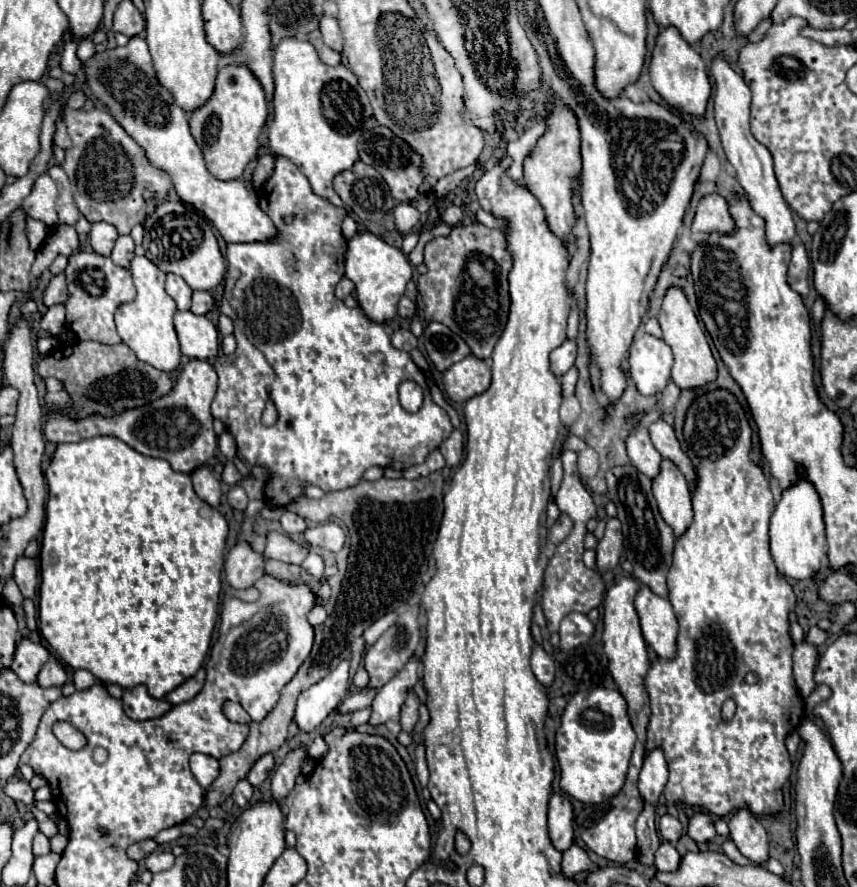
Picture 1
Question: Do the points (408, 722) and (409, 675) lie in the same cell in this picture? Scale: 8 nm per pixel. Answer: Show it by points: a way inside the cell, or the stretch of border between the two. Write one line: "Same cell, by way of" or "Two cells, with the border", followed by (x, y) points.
Two cells, with the border (398, 724), (400, 722), (400, 712), (403, 703), (405, 703), (408, 694), (413, 690)

